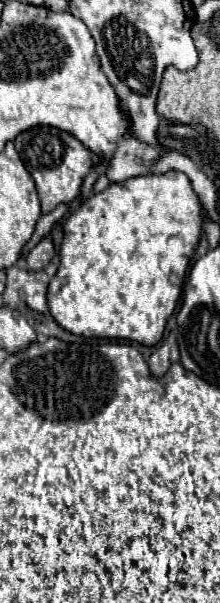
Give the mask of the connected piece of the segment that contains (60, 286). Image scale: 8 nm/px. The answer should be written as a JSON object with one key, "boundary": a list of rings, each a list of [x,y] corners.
{"boundary":[[[169,170],[165,174],[147,174],[147,176],[135,176],[129,178],[125,182],[119,184],[109,184],[103,192],[97,192],[93,196],[89,196],[87,200],[81,202],[81,206],[67,218],[65,226],[63,226],[65,238],[59,250],[61,262],[59,262],[59,270],[55,274],[55,278],[49,284],[49,292],[47,292],[47,302],[49,302],[49,310],[53,314],[53,318],[57,320],[59,326],[63,326],[65,330],[85,336],[85,338],[117,338],[117,340],[135,340],[143,346],[155,346],[161,338],[163,338],[163,330],[165,324],[169,320],[169,316],[173,314],[177,304],[182,296],[183,285],[189,270],[189,262],[195,254],[195,248],[199,244],[201,232],[203,232],[203,208],[201,202],[197,198],[197,194],[191,188],[191,180],[175,170]]]}

